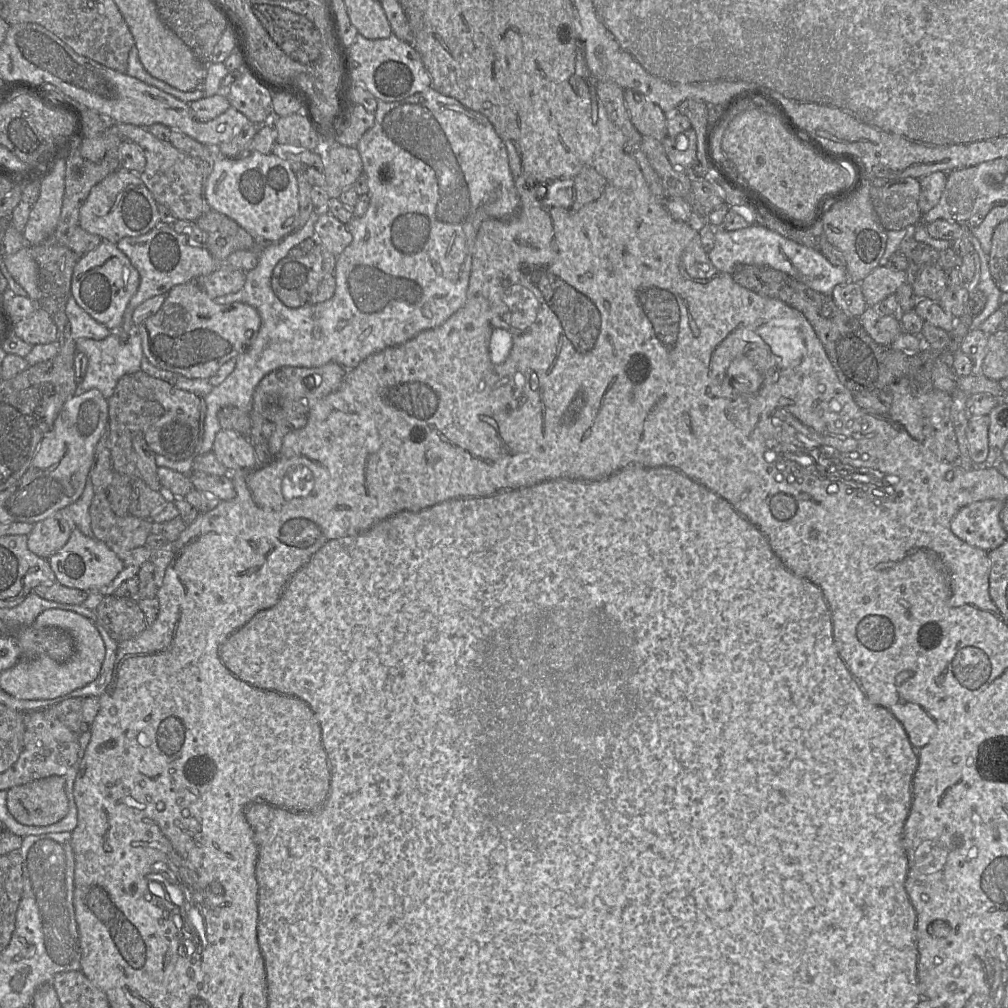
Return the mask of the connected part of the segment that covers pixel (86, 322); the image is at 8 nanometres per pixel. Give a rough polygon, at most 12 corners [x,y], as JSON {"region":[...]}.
{"region":[[72,296],[65,312],[74,340],[103,340],[112,332]]}

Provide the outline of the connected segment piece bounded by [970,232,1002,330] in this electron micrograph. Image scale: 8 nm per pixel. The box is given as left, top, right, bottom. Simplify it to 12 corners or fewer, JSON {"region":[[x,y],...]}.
{"region":[[970,232],[970,243],[980,259],[980,281],[986,305],[973,317],[970,330],[1000,306],[1002,291],[989,269],[989,256]]}

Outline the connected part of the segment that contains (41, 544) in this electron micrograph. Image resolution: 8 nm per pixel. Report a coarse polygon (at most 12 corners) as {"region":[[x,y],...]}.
{"region":[[63,508],[34,524],[27,547],[48,559],[74,528]]}

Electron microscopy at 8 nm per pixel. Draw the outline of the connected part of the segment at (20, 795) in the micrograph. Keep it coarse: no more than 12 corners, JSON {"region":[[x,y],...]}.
{"region":[[65,778],[9,789],[7,808],[26,826],[69,812]]}

